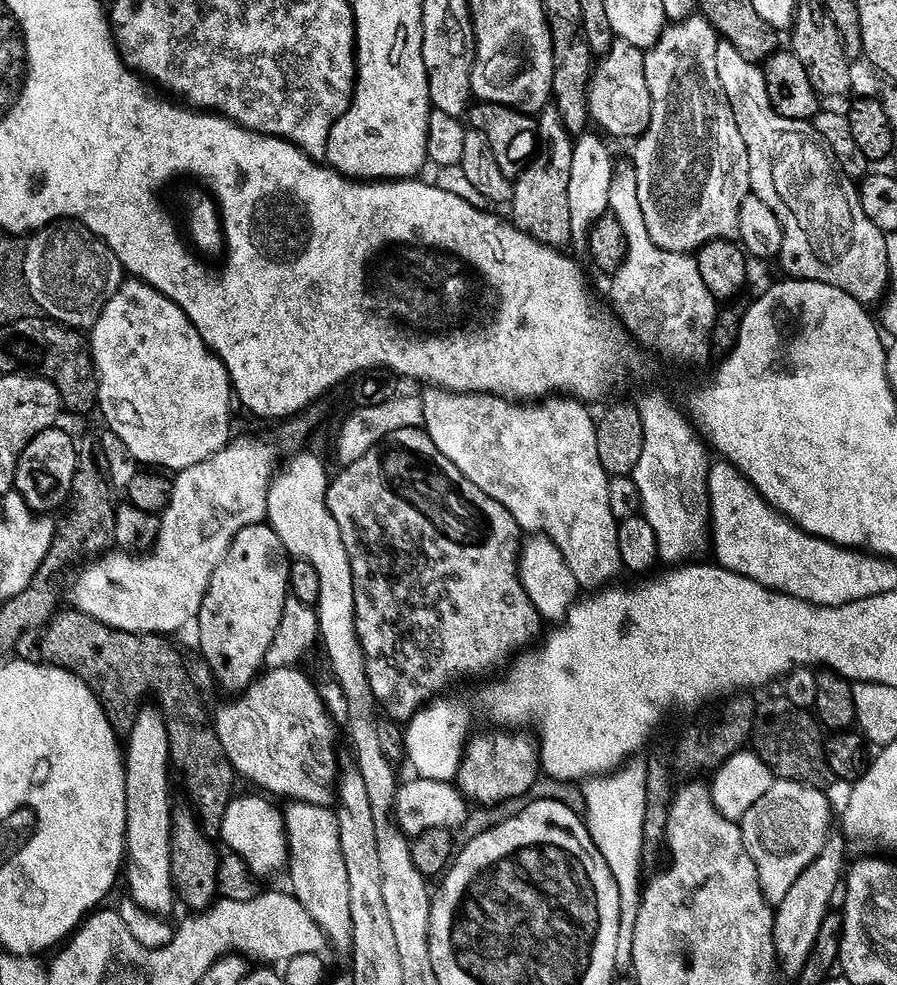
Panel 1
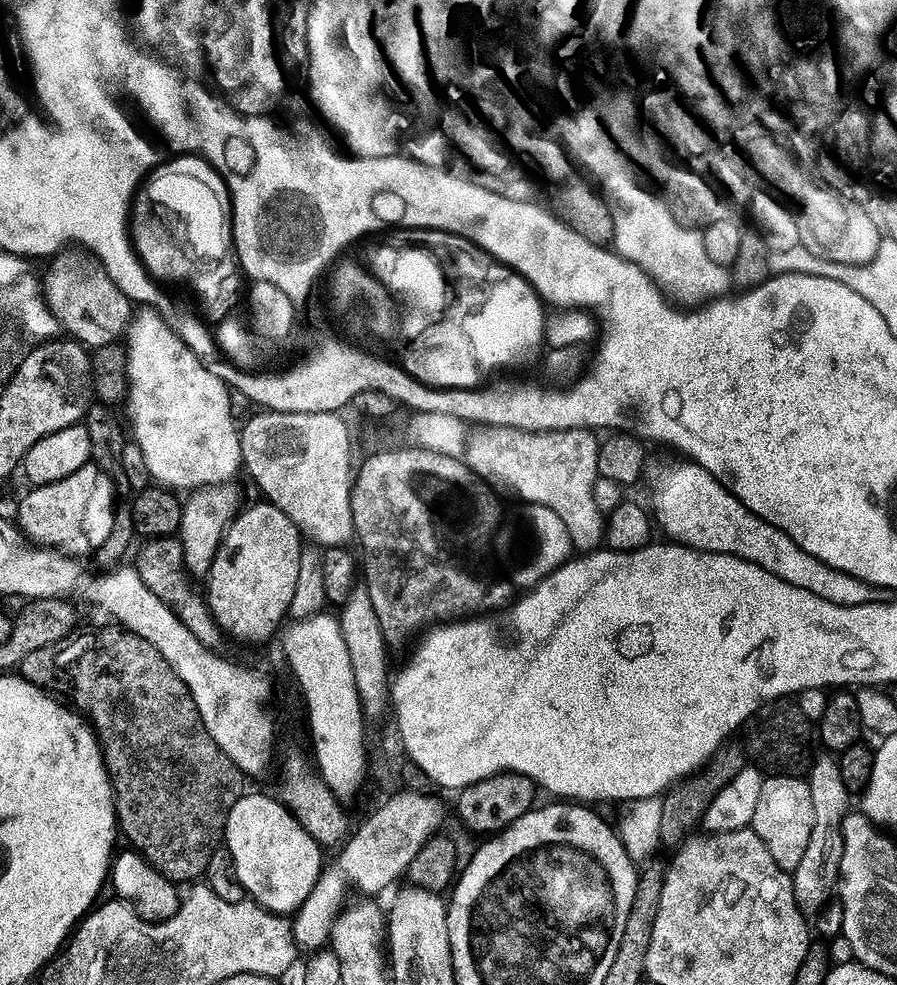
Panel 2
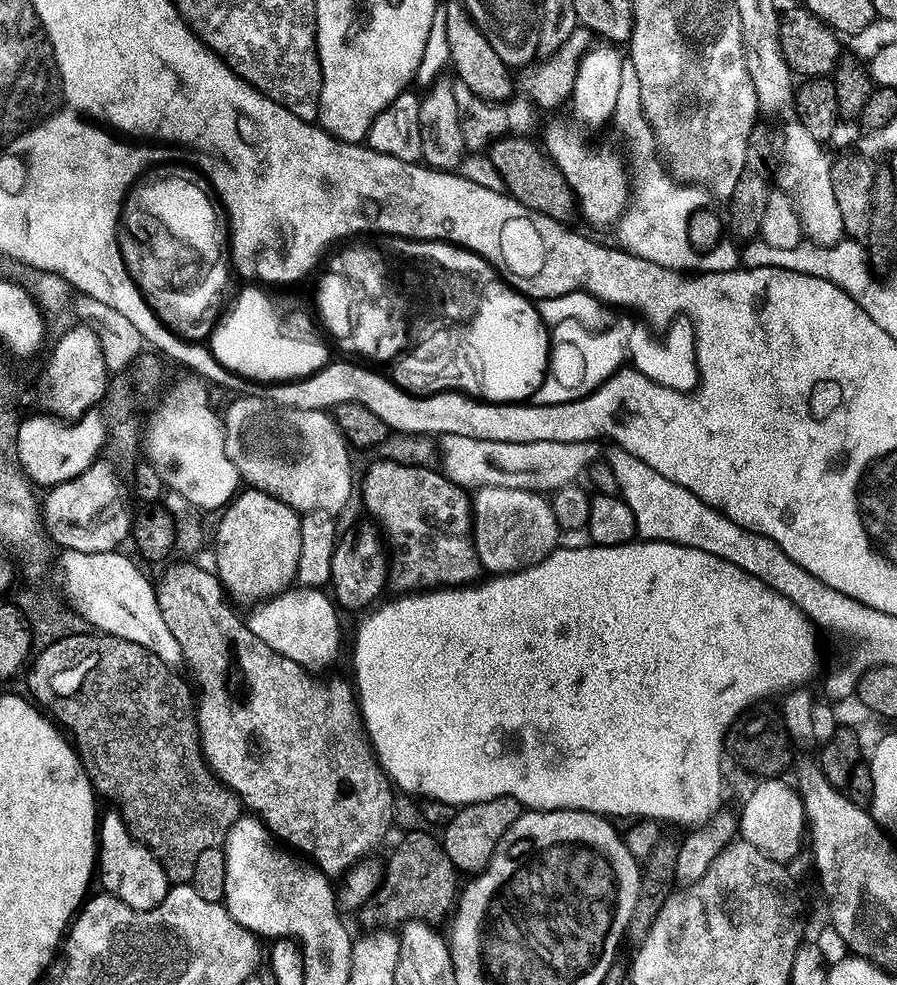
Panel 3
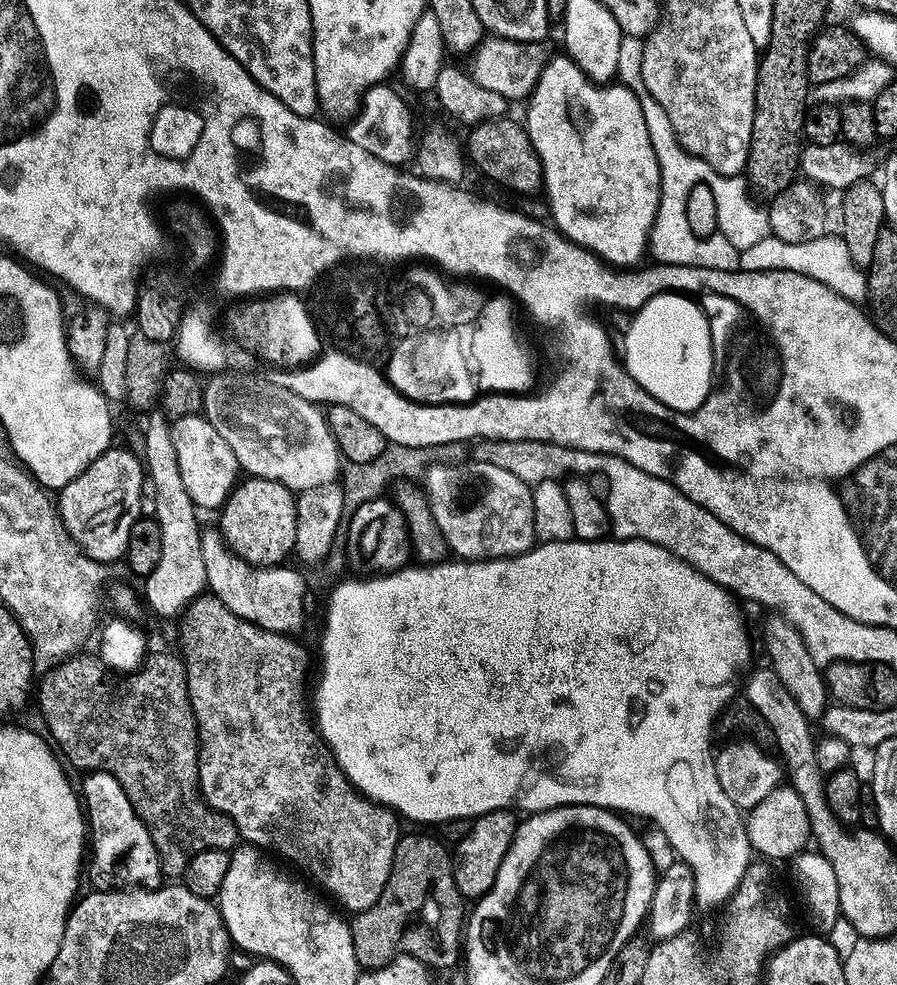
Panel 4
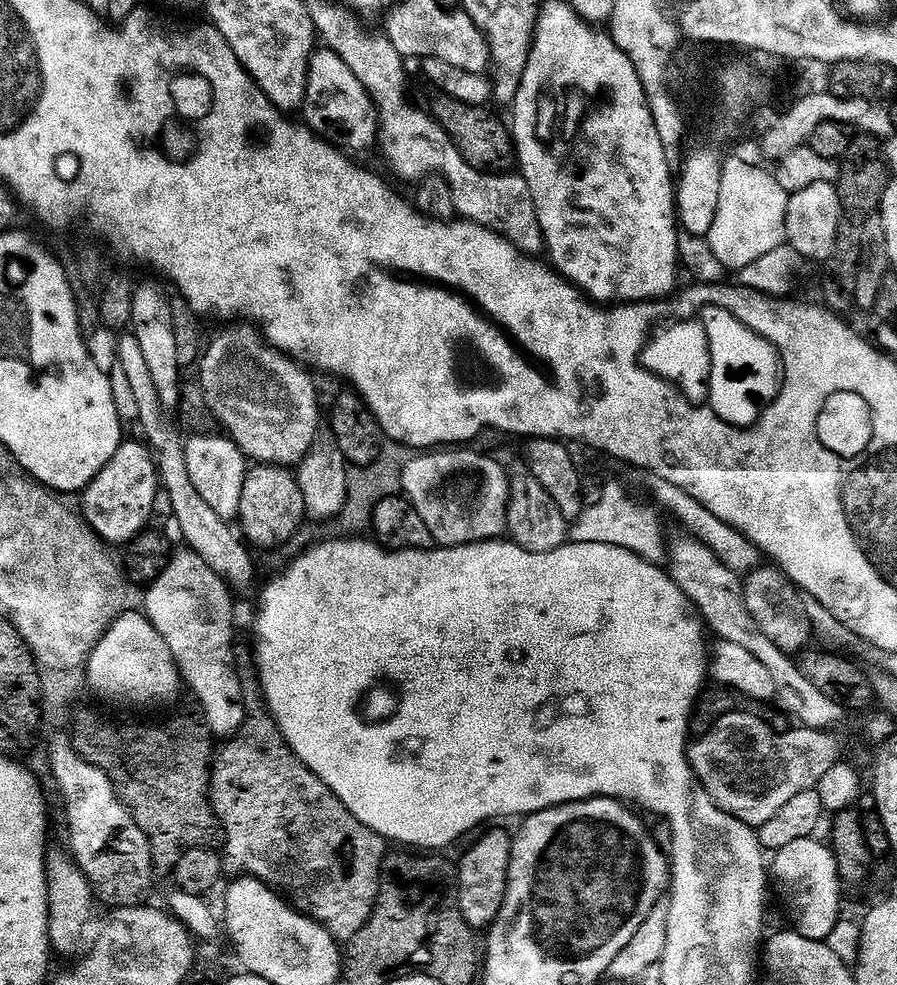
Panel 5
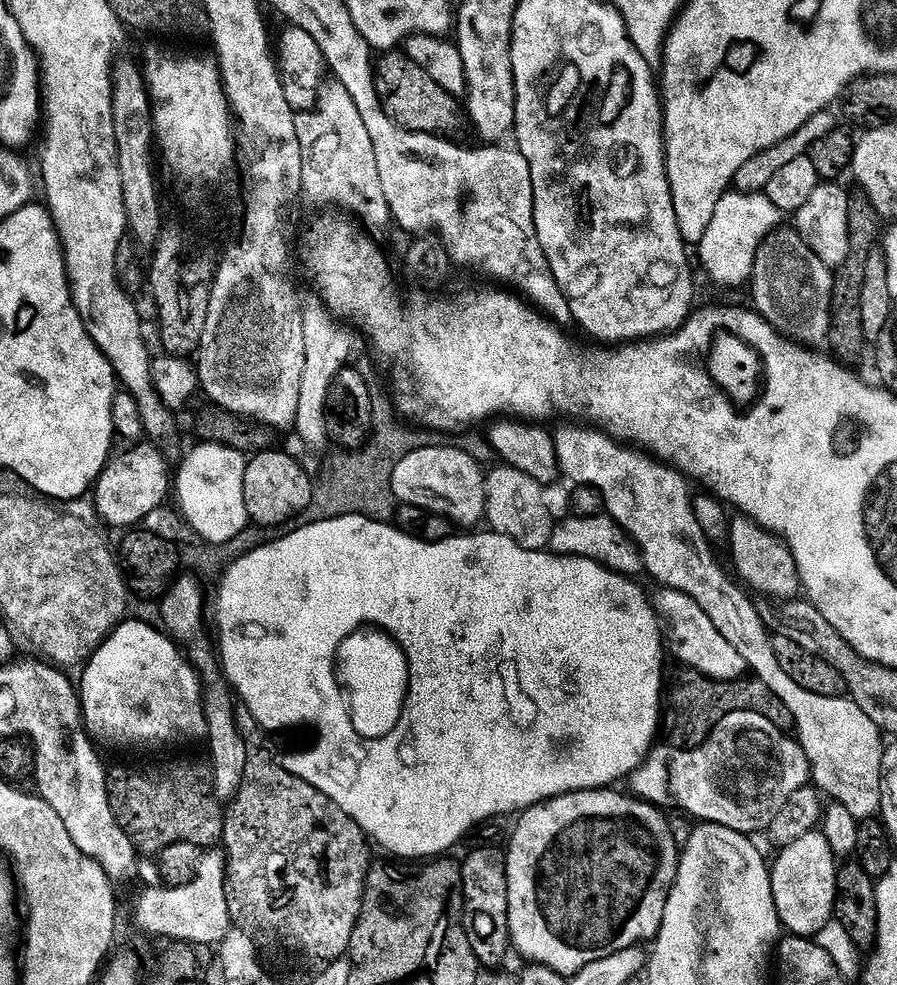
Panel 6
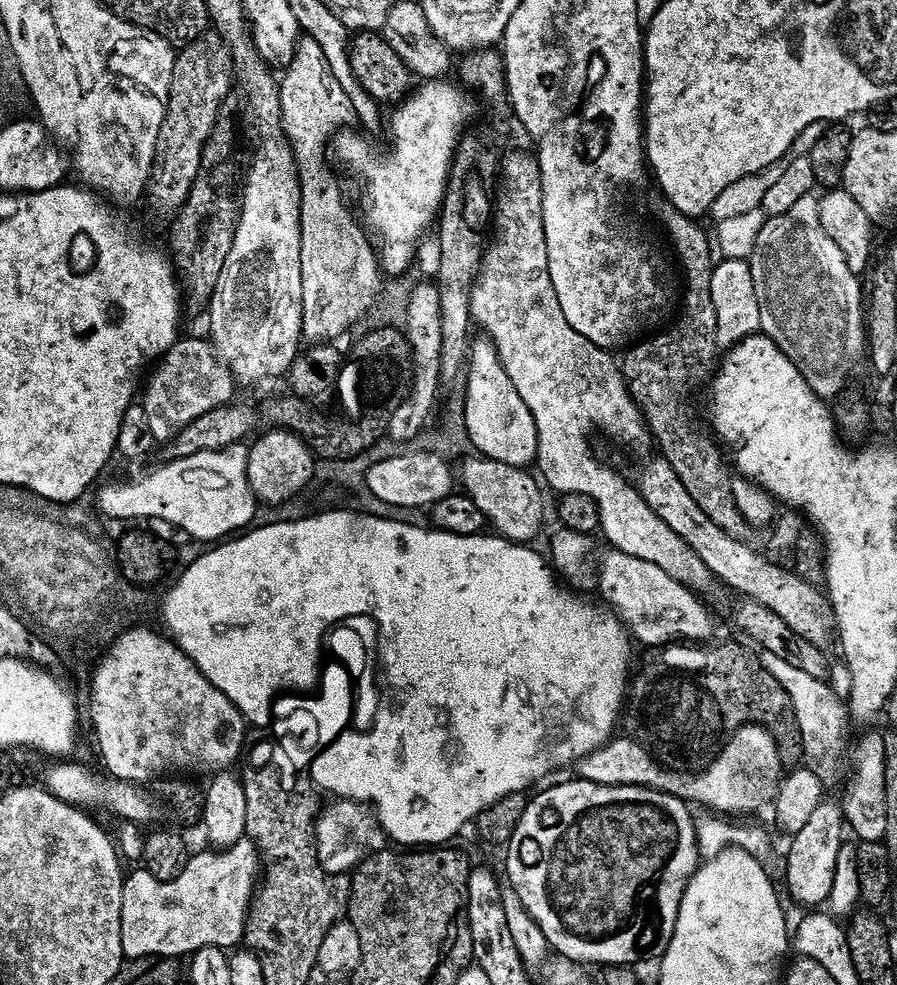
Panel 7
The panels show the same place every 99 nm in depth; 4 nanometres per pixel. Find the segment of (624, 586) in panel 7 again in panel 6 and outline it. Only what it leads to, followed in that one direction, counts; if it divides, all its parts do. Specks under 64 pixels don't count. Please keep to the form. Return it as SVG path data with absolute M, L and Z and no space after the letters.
M659 587L653 593L651 601L657 616L664 625L668 646L673 654L684 664L692 666L692 670L715 680L741 679L748 670L745 659L734 646L727 642L714 627L706 612L694 602L689 595L682 594L673 588Z

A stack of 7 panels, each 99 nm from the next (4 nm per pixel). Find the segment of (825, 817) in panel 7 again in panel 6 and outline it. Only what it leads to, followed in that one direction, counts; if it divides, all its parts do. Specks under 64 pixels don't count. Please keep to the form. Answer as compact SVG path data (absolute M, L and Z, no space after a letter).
M820 830L802 834L776 853L776 861L771 861L768 877L774 910L783 931L794 936L815 937L816 932L834 916L838 857Z

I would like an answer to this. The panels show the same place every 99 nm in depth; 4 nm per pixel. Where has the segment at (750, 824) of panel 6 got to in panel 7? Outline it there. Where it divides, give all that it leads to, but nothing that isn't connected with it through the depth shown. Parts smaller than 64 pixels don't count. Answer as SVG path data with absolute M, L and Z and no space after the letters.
M758 722L740 725L725 739L726 744L705 772L692 776L659 766L640 743L619 736L577 761L577 775L600 785L646 785L670 793L685 802L704 804L710 807L707 809L724 816L748 814L773 803L784 776L780 750L775 738L765 728L765 725Z

